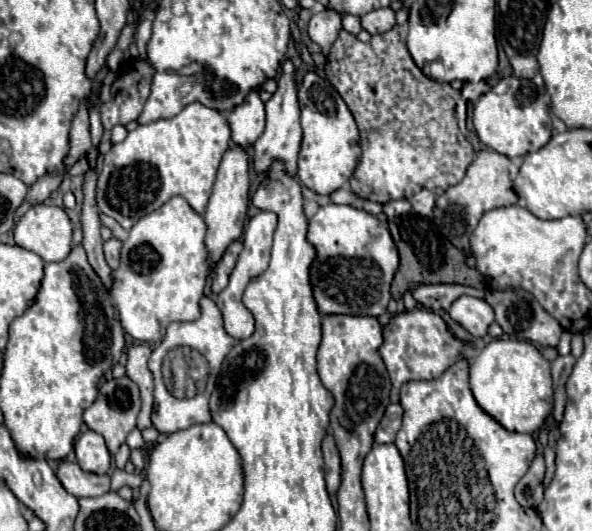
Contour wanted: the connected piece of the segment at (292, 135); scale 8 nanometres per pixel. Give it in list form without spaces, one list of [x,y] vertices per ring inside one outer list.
[[[284,60],[278,88],[272,94],[272,98],[266,102],[266,128],[264,128],[262,136],[254,142],[254,168],[264,174],[272,160],[282,160],[286,164],[286,170],[292,176],[296,176],[296,160],[298,160],[300,142],[302,142],[302,126],[300,126],[296,68],[294,68],[292,60]]]

